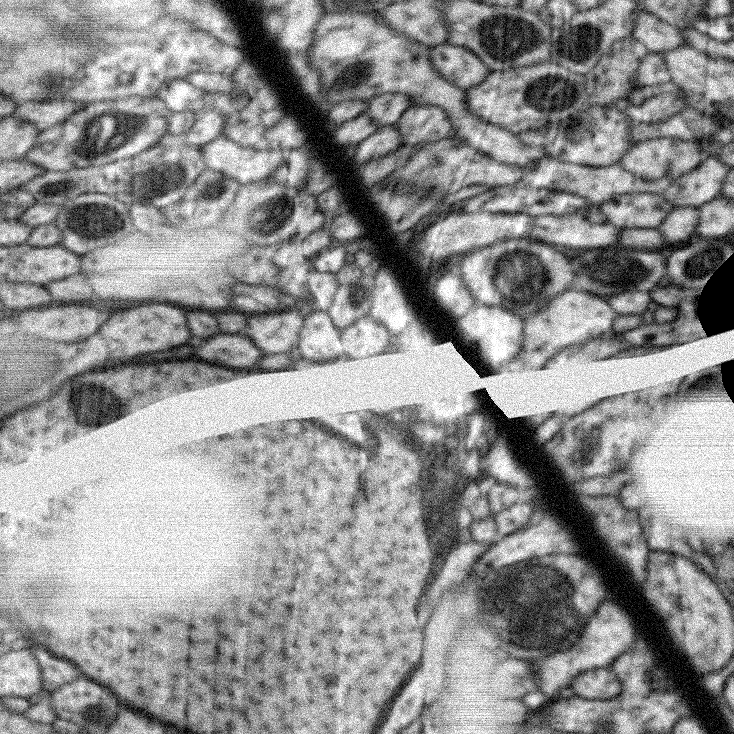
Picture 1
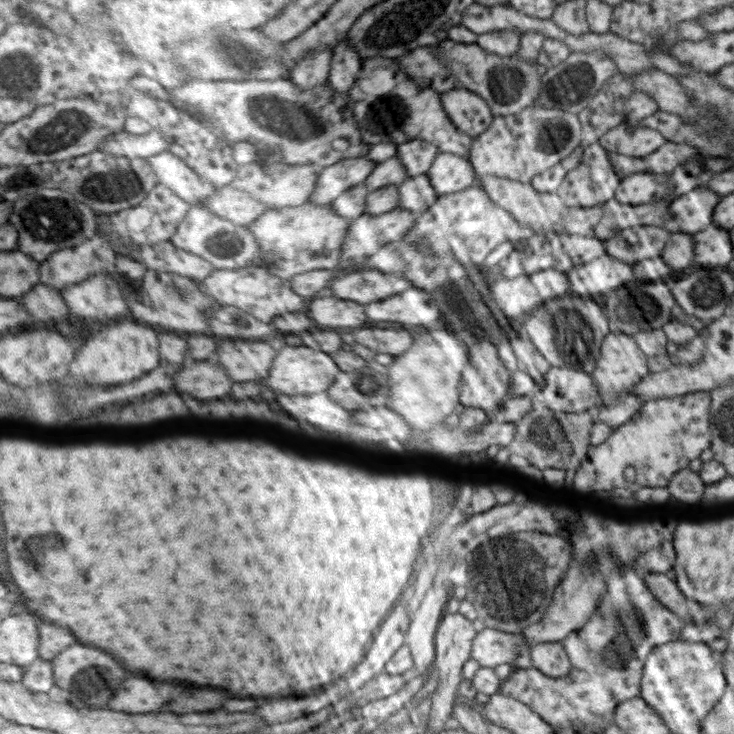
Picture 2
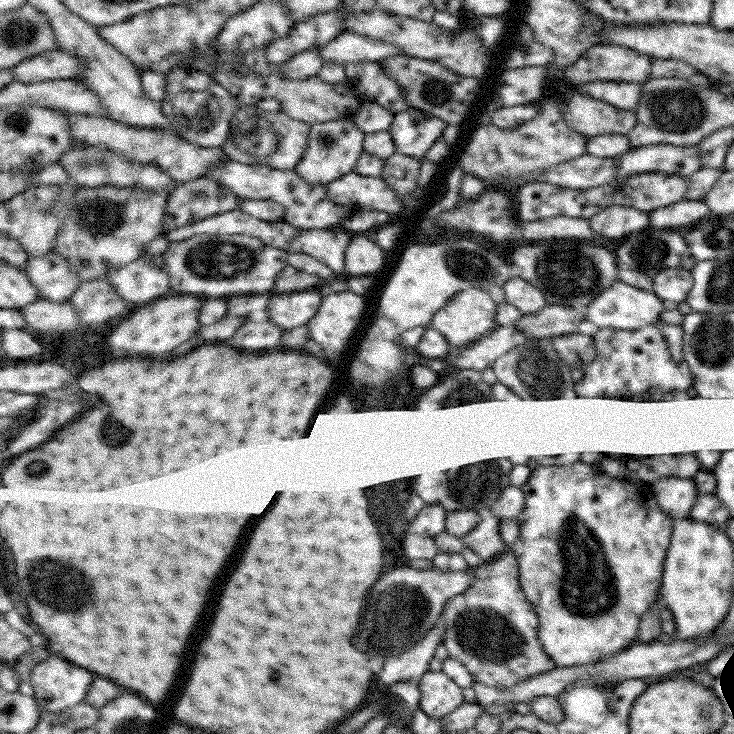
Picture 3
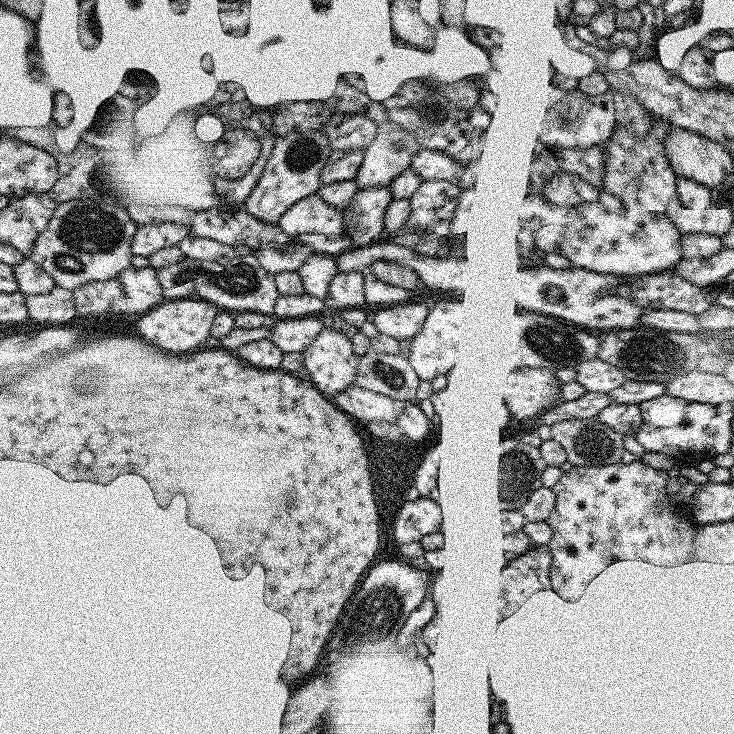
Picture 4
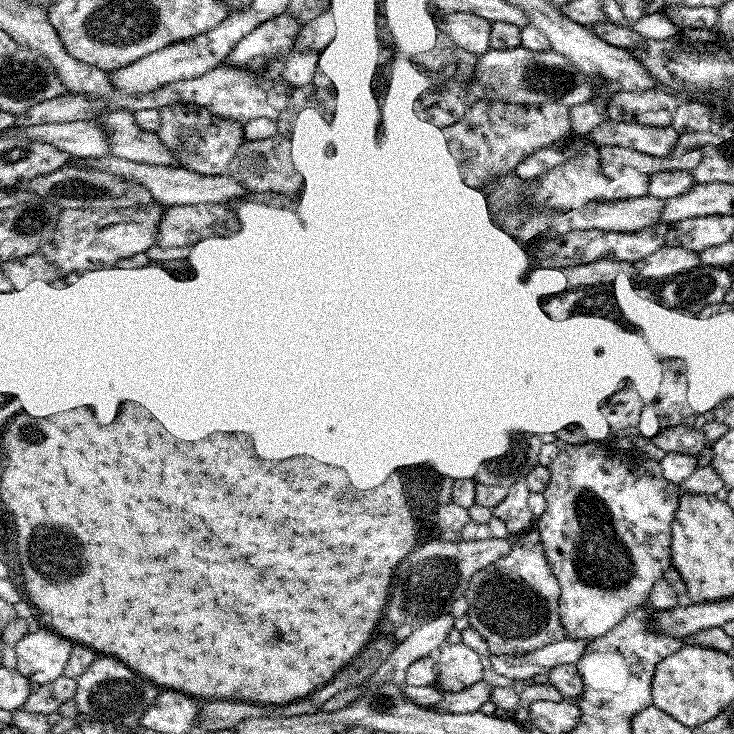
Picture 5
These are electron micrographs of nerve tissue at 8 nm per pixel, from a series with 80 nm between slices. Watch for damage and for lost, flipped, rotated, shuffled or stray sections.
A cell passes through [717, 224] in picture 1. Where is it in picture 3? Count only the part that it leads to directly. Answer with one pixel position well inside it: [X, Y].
[726, 197]

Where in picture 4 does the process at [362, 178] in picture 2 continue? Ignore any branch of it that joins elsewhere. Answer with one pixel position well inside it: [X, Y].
[294, 172]

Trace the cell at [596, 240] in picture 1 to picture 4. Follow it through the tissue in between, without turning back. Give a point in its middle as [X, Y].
[715, 319]

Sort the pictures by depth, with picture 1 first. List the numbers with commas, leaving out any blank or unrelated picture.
1, 2, 5, 3, 4

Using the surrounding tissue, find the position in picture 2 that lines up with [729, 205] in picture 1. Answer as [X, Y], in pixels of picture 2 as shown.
[716, 235]

